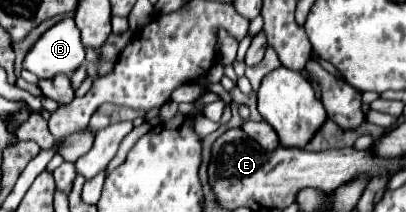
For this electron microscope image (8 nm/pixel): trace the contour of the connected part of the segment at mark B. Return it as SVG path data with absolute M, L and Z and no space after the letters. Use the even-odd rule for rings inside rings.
M71 17L53 25L31 47L23 61L23 69L35 73L39 79L53 79L59 73L73 75L85 61L85 47L81 33Z

